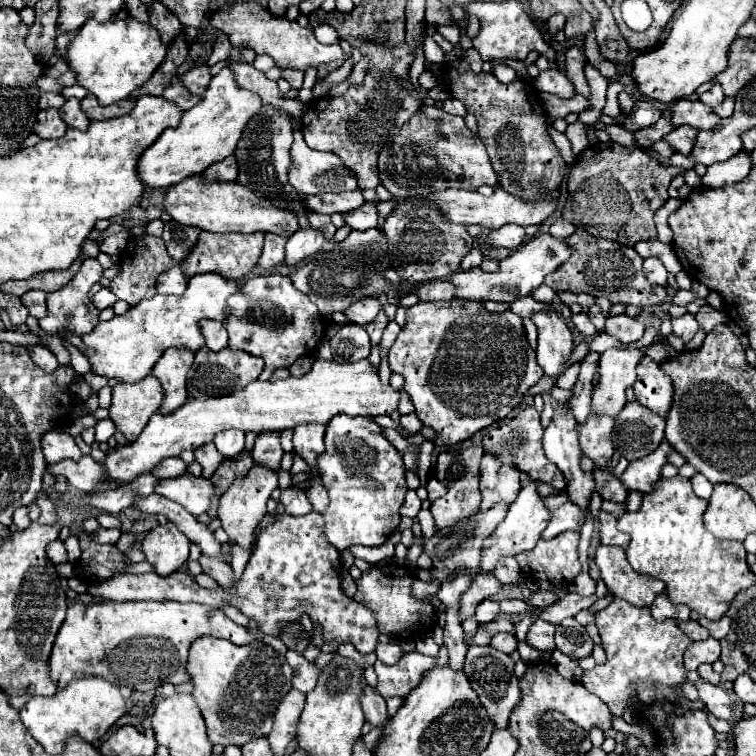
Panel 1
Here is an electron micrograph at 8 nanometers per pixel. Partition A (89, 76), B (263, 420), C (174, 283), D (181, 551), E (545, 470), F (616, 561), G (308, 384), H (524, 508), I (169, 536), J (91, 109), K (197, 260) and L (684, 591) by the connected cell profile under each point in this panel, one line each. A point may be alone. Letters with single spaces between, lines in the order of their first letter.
A
B G
C
D I
E
F
H
J
K
L

